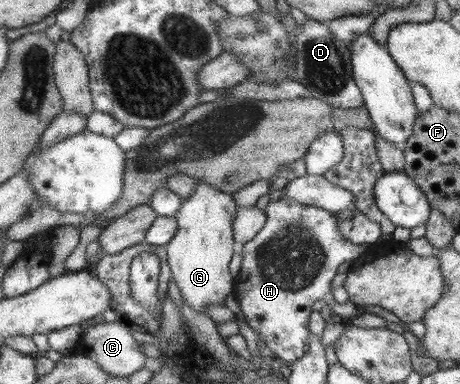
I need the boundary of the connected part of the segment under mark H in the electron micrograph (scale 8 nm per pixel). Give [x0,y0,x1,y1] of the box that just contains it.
[234,196,367,364]

